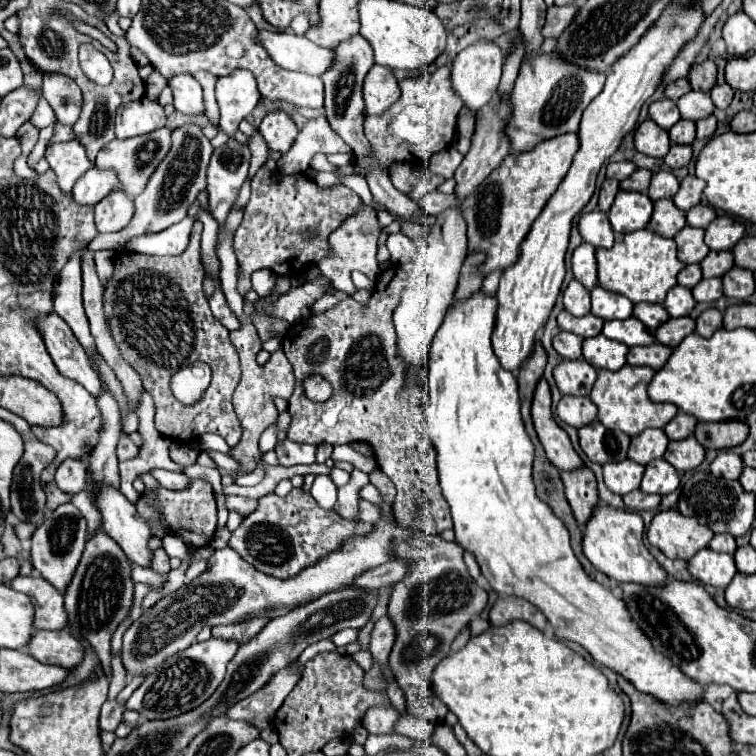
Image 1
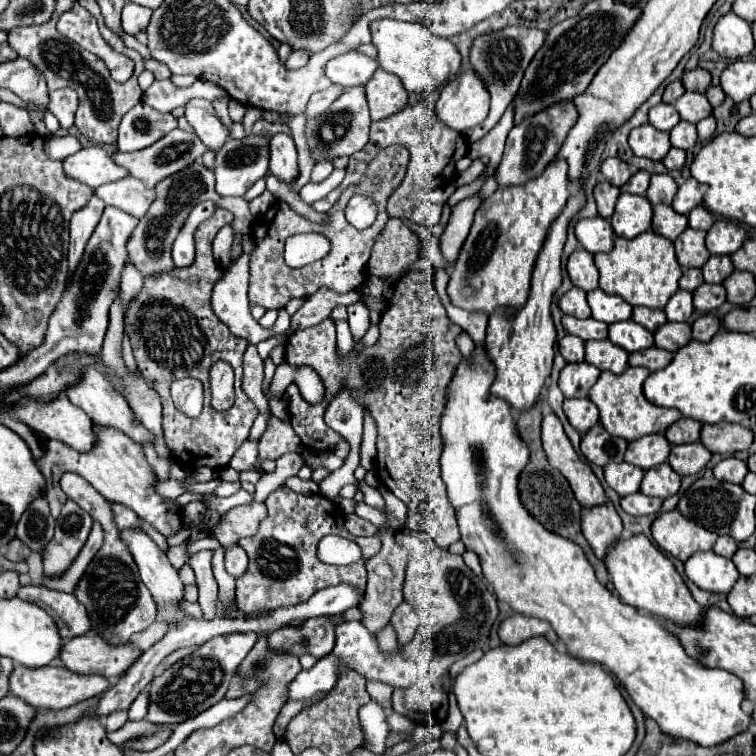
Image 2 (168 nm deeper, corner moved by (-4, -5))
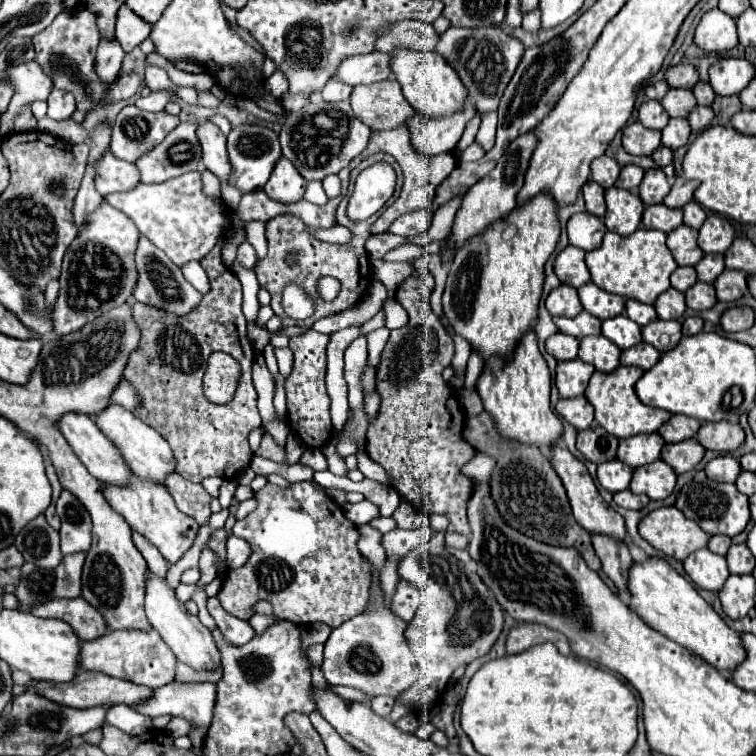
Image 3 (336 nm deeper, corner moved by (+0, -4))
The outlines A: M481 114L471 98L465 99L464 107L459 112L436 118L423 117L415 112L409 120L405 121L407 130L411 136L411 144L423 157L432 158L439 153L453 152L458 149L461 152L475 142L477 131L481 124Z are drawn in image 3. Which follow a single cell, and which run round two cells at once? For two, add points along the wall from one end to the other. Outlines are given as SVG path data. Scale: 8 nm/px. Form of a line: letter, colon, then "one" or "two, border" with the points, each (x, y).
A: two, border (477, 112), (463, 127), (463, 132), (455, 144), (457, 148)

